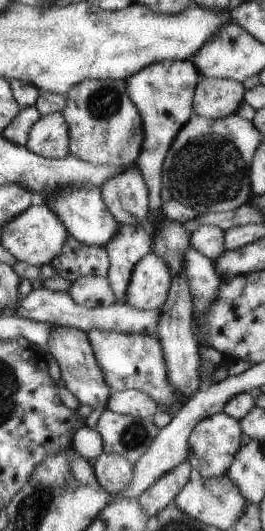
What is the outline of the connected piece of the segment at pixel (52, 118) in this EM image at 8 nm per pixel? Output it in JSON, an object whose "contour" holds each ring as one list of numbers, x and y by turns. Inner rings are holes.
{"contour":[[59,112,40,116,31,124,24,147,42,158,64,158,69,153,67,130,67,124]]}

